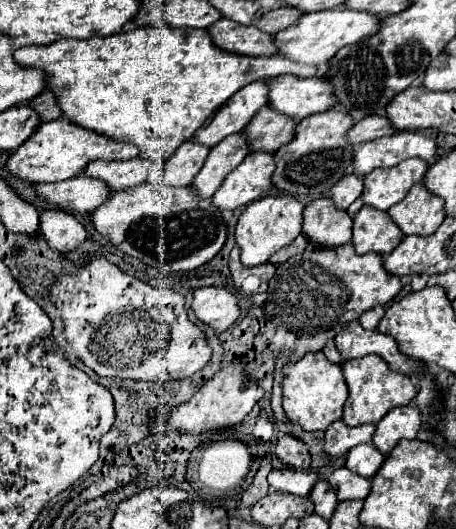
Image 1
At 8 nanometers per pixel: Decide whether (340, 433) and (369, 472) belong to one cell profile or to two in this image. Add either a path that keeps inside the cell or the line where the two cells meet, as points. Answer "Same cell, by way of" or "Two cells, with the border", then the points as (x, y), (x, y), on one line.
Two cells, with the border (346, 457), (346, 455), (350, 453), (352, 449), (355, 449), (355, 446), (363, 445), (366, 443), (372, 443)

